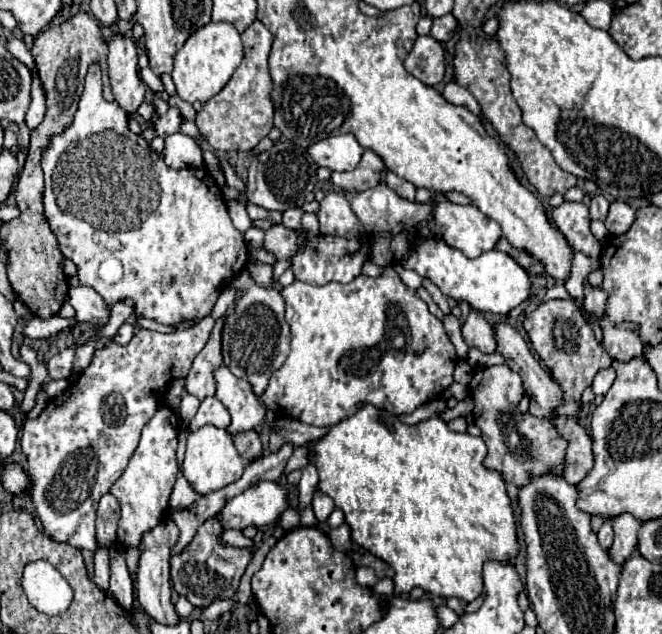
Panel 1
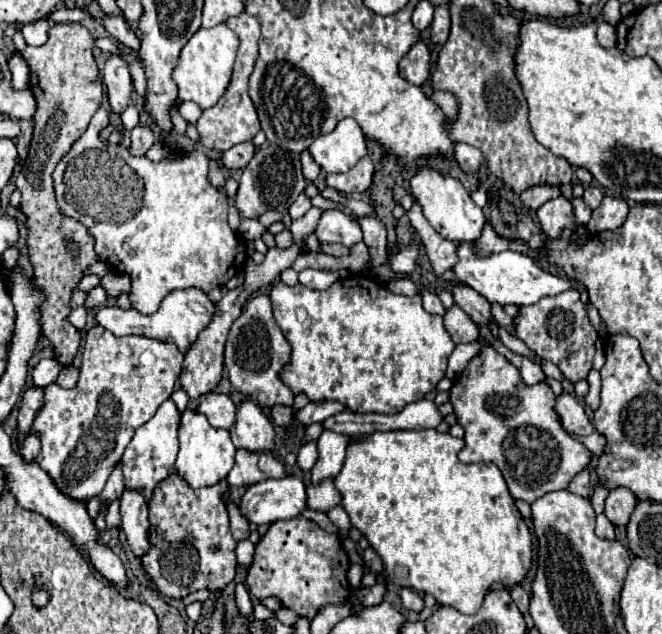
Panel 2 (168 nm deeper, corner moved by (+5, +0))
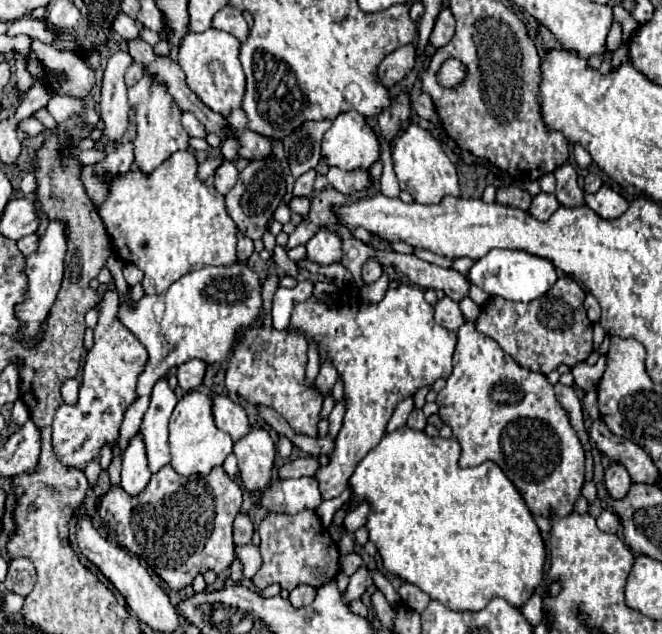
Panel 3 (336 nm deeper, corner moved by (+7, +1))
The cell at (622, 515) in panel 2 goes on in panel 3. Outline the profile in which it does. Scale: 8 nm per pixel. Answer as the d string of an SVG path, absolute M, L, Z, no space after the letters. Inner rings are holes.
M612 462L608 468L606 468L606 474L604 474L604 484L606 484L606 490L610 496L614 498L624 498L632 480L624 468L624 464L618 464L618 462Z

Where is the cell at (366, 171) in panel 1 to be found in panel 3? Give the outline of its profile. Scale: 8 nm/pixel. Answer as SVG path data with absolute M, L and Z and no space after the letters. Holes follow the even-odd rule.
M330 168L328 170L328 182L334 190L342 192L342 194L352 194L352 192L362 192L366 188L372 186L372 178L368 172L364 170L352 170L352 172L344 172L340 168Z

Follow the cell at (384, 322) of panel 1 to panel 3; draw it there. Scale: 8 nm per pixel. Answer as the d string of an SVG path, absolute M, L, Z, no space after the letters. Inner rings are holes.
M410 284L388 288L382 302L372 306L364 306L354 294L344 296L336 308L310 298L296 304L290 328L300 328L308 340L320 342L320 358L332 358L344 380L348 408L340 436L328 454L328 466L320 466L316 472L322 498L328 500L342 494L360 458L380 442L394 406L420 386L432 386L438 378L452 374L456 332L434 322L434 308L424 300L424 290ZM362 434L364 440L348 440Z

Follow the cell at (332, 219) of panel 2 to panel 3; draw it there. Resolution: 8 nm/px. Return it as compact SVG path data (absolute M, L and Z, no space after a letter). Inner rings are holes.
M318 230L308 242L306 242L306 260L314 264L334 264L342 260L342 240L332 230Z

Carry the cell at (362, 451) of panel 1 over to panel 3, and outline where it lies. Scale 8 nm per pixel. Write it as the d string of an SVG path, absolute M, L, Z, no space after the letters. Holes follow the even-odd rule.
M402 426L382 438L382 442L366 454L350 476L352 498L350 506L360 500L372 504L366 528L376 544L384 568L402 580L422 588L432 600L452 610L482 610L492 598L504 598L512 606L522 608L542 582L546 564L546 546L540 528L524 504L520 490L494 462L484 462L478 468L460 468L460 444L456 440L430 438Z

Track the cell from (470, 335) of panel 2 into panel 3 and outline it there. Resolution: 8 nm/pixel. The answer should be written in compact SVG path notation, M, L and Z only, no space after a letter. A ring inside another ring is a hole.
M444 296L434 304L434 320L448 330L458 330L464 324L464 316L458 304L452 302L448 296Z

